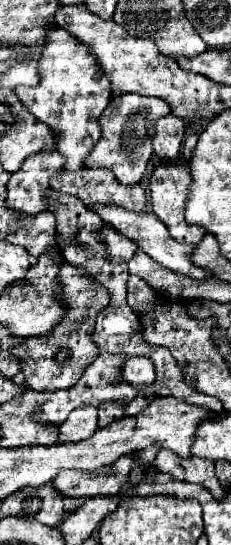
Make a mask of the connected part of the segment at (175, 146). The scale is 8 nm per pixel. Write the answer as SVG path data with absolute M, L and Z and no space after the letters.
M165 116L157 120L157 132L153 136L153 152L165 162L177 162L183 142L185 124L177 116Z

